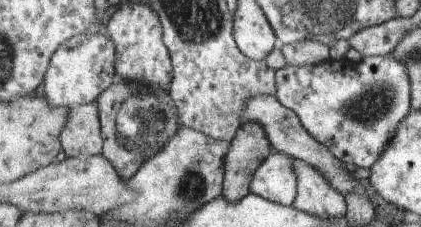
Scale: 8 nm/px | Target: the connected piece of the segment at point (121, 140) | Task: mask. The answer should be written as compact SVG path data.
M124 79L116 80L98 99L100 135L104 139L102 155L106 156L125 179L132 179L148 159L153 158L177 134L182 127L178 108L168 91L148 87L148 93L130 94L125 88Z

